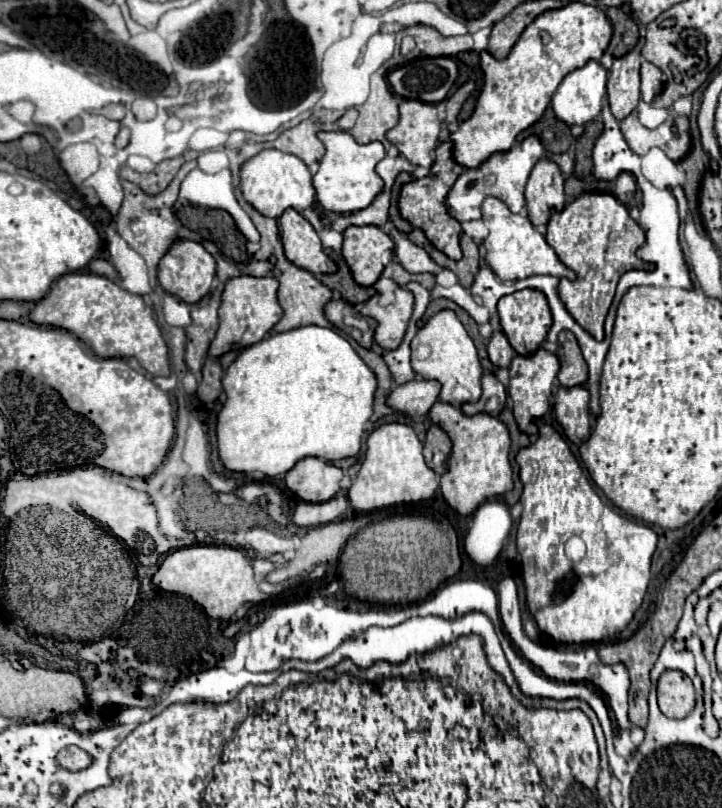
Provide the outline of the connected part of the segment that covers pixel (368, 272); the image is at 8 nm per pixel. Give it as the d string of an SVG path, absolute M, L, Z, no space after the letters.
M348 226L342 256L360 286L374 286L394 256L394 242L378 226Z

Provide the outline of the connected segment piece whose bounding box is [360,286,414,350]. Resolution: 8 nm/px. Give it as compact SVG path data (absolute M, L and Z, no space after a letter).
M398 286L394 290L392 304L380 306L378 296L374 296L364 304L360 314L374 318L378 322L376 332L374 332L376 344L382 350L396 350L402 344L402 338L406 334L408 322L412 318L412 308L414 308L414 294Z

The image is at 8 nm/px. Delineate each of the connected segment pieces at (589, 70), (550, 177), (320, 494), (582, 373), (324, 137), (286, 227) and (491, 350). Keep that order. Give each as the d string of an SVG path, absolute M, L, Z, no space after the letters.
M596 60L570 72L552 96L552 108L568 126L584 126L592 122L600 110L606 96L608 72Z
M540 160L526 184L526 208L528 218L534 226L544 226L552 210L562 210L566 206L564 196L564 176L552 160Z
M304 458L286 474L286 486L306 502L326 502L340 492L342 470L320 460Z
M562 332L558 336L558 360L560 360L560 372L558 380L566 388L582 386L588 380L588 366L584 364L580 346L572 332Z
M318 132L326 154L320 160L320 168L314 174L314 190L316 200L326 212L346 214L368 208L374 198L384 190L382 178L376 174L376 164L386 156L384 146L380 142L358 144L348 132Z
M288 208L280 218L280 234L286 258L312 274L332 274L336 264L324 254L322 242L312 224L296 210Z
M496 332L492 334L492 340L488 344L488 356L490 356L490 362L498 368L508 368L512 358L514 358L514 348L508 344L506 336L502 332Z

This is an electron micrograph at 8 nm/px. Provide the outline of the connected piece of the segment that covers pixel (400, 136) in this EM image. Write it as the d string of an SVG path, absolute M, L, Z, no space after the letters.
M420 100L400 102L400 122L388 132L388 140L398 146L400 154L414 166L430 168L434 150L440 142L442 122L436 116L436 106Z

